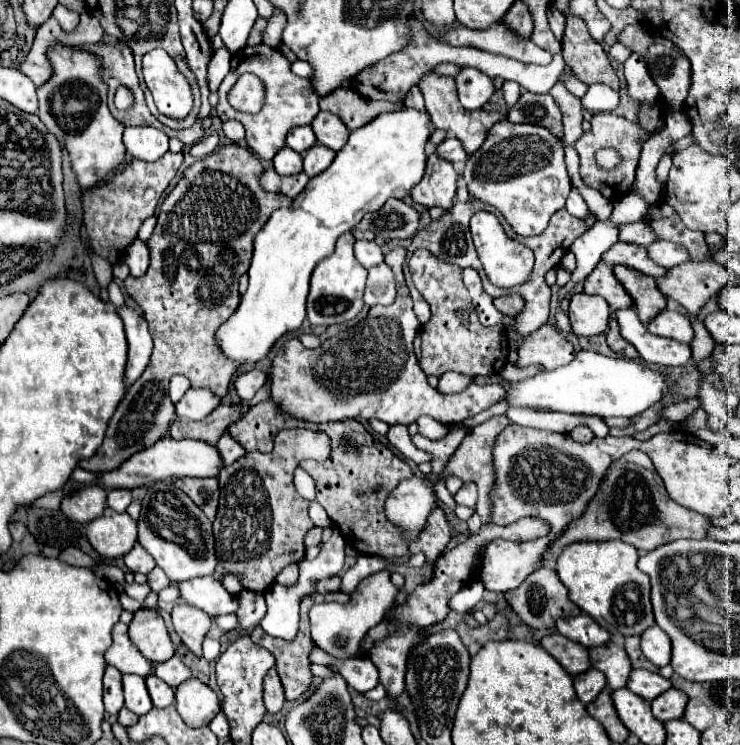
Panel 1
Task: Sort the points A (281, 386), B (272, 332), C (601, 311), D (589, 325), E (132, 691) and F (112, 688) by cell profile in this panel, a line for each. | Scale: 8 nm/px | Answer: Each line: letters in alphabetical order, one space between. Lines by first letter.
A
B
C D
E
F

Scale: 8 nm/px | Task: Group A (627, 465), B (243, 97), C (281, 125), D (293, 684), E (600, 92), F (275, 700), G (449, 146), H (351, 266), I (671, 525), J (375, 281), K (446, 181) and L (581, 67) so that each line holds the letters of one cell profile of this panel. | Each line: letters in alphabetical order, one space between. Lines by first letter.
A I
B
C
D
E
F
G
H
J
K
L

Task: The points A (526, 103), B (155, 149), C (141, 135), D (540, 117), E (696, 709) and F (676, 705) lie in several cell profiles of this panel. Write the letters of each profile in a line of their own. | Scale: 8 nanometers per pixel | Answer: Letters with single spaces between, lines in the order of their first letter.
A D
B C
E
F

